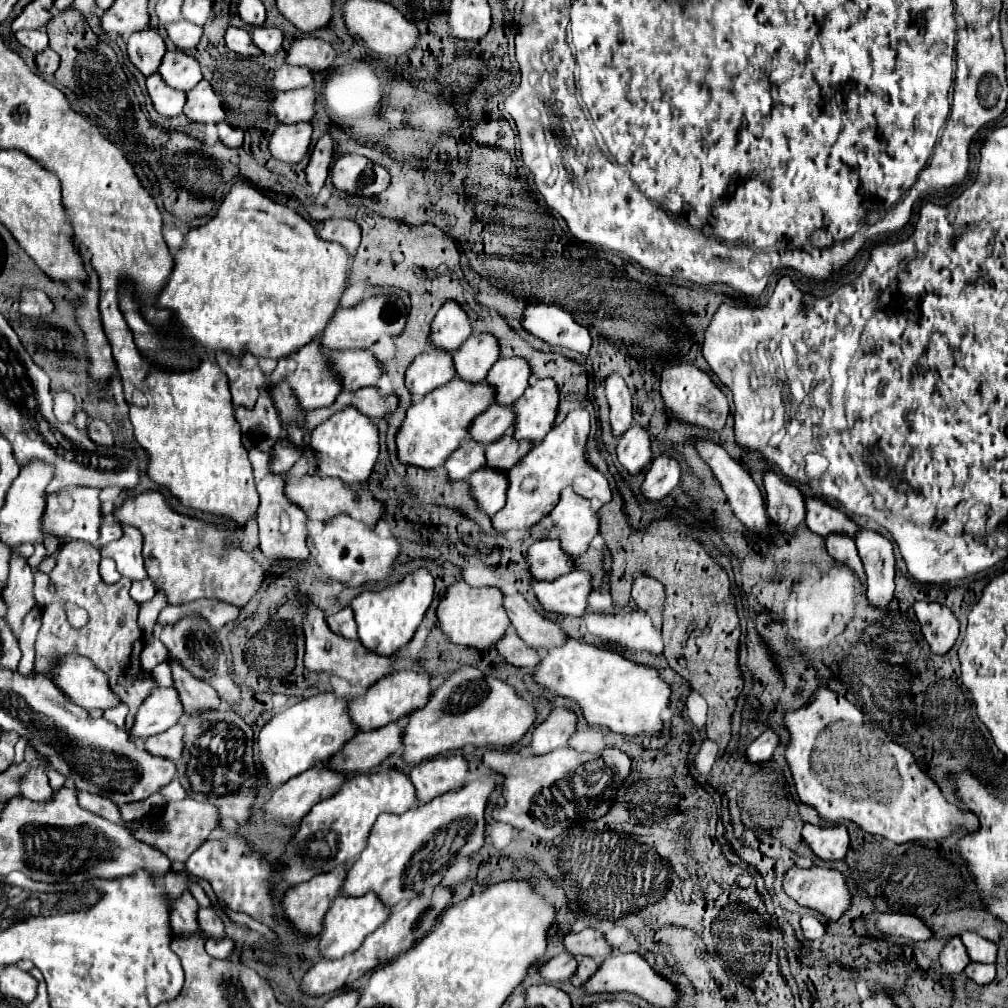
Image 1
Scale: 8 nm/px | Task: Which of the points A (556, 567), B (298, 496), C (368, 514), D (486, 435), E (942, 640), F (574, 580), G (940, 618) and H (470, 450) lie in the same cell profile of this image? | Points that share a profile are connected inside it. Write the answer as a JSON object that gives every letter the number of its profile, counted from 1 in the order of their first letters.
{"A":1,"B":2,"C":2,"D":3,"E":4,"F":5,"G":4,"H":6}

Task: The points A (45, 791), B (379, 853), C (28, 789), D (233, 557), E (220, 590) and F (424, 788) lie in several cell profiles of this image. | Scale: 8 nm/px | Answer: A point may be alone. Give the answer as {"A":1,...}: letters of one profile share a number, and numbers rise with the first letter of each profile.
{"A":1,"B":2,"C":1,"D":3,"E":3,"F":4}

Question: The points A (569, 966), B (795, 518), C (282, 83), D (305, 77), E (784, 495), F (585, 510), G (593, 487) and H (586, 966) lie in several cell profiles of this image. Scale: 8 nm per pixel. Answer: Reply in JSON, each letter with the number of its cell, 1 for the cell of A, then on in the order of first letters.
{"A":1,"B":2,"C":3,"D":3,"E":2,"F":4,"G":5,"H":6}

